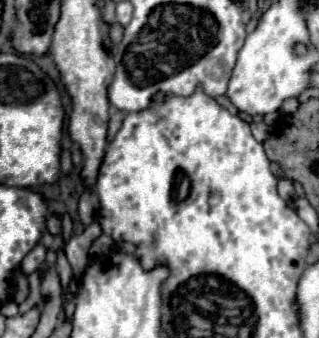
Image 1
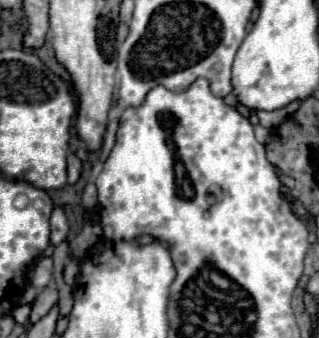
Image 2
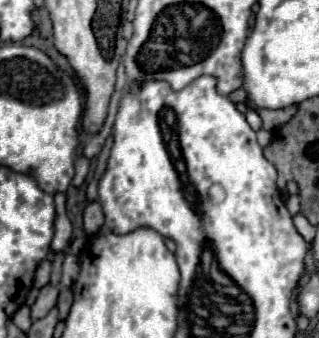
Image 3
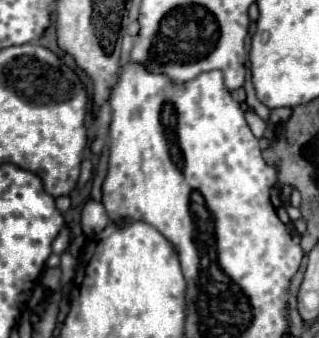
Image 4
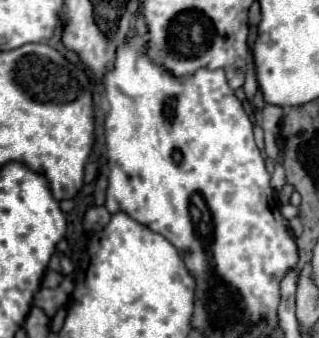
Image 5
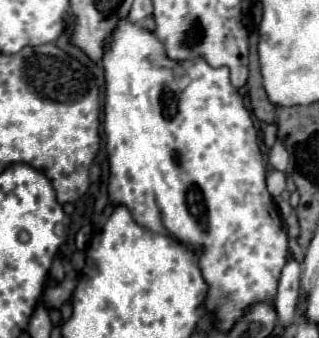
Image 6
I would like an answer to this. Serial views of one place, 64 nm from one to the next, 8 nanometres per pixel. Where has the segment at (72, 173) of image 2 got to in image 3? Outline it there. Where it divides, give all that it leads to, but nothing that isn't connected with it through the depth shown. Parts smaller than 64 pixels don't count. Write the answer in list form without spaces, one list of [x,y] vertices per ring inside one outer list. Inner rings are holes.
[[[77,157],[75,159],[75,176],[72,180],[72,185],[81,187],[89,171],[89,160],[85,157]]]

